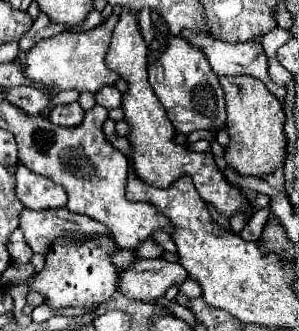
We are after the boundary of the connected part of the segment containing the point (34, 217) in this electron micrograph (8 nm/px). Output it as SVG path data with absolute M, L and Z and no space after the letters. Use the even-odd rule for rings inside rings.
M66 207L62 209L44 209L30 211L24 209L18 213L20 229L24 233L26 243L34 253L46 253L46 249L54 243L56 237L98 237L108 235L108 229L98 221L70 213Z

